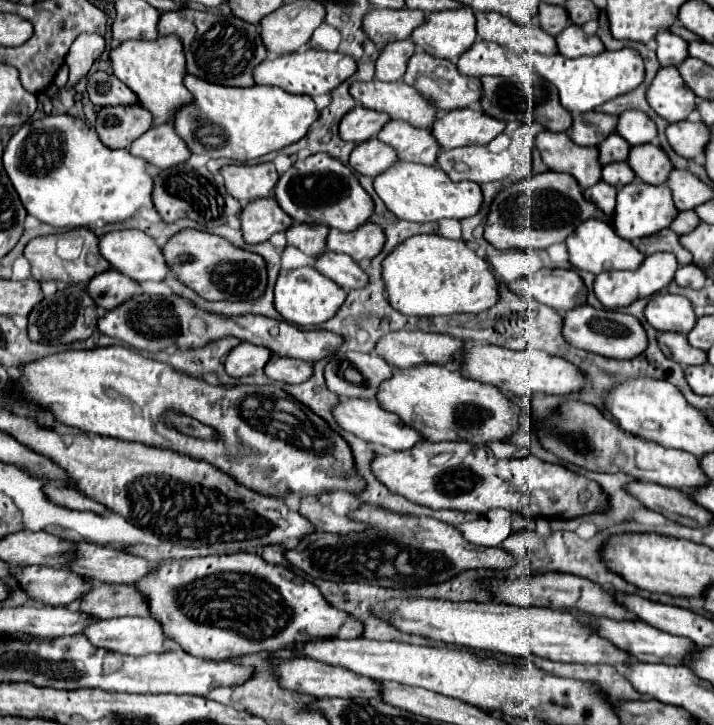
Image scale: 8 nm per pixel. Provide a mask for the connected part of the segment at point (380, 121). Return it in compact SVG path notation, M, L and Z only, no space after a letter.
M358 104L352 110L348 110L344 118L340 120L340 138L344 138L346 142L360 144L376 136L388 120L390 120L388 114L376 112L376 110L370 110Z

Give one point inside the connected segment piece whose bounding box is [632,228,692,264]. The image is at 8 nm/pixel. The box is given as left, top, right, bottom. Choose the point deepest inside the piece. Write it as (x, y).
(664, 241)

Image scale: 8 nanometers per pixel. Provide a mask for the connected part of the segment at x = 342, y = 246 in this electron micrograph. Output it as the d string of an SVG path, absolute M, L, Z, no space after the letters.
M366 222L364 226L358 226L352 232L340 232L336 228L330 228L330 234L326 238L326 248L332 252L348 254L350 258L358 260L370 260L376 256L384 246L384 232L378 224Z

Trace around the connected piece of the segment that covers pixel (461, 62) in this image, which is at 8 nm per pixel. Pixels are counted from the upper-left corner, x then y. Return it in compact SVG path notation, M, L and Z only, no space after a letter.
M476 40L460 58L456 60L460 74L480 78L480 76L512 76L516 72L514 64L506 58L506 48L494 42Z

